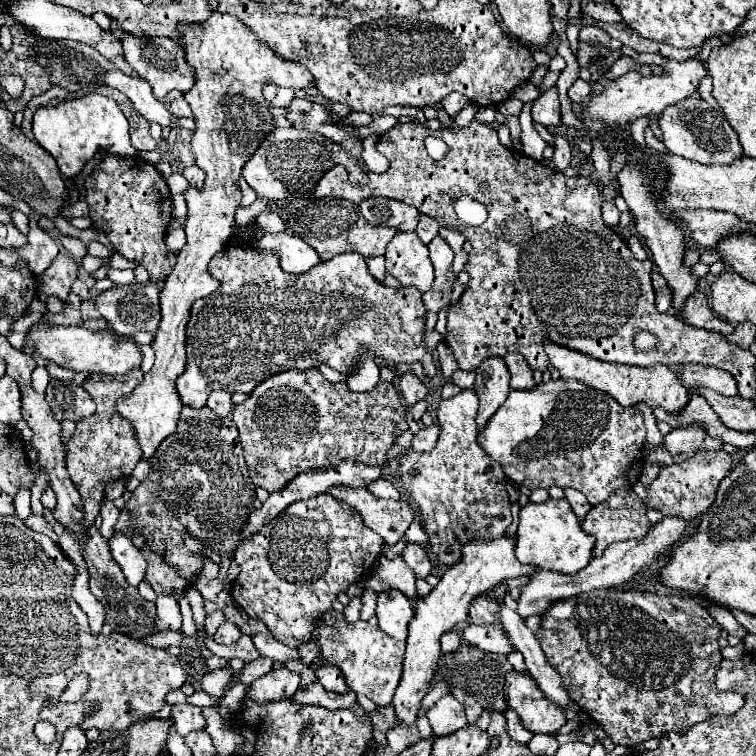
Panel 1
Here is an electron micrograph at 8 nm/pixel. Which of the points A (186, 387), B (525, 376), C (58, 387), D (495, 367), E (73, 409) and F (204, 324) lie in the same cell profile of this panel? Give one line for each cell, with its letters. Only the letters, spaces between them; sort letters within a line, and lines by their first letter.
A F
B
C E
D

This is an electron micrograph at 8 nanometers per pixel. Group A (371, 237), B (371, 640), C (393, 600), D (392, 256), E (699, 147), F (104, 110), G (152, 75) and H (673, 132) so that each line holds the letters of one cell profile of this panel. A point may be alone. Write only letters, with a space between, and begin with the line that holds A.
A
B
C
D
E H
F
G

